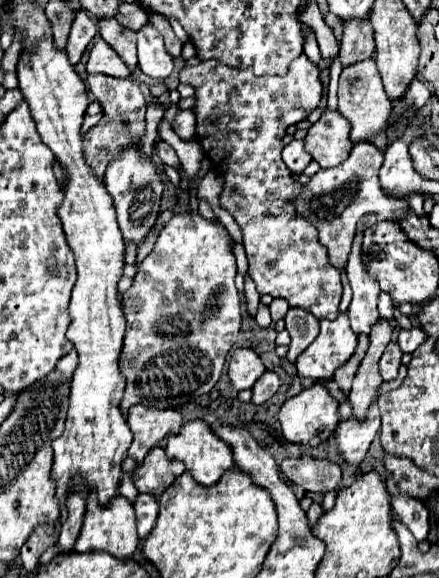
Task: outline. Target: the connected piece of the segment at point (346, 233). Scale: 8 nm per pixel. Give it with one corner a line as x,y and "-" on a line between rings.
356,142
348,158
342,164
334,168
320,168
312,160
304,170
306,176
312,176
314,172
316,174
310,178
306,186
302,186
302,192
292,200
292,204
296,212
304,216
304,220
310,222
318,230
320,242
328,248
330,262
334,262
334,268
338,270
344,270
346,266
346,258
350,254
356,224
364,214
376,212
384,220
396,220
410,212
406,200
382,196
378,176
383,159
382,152
378,152
372,144

